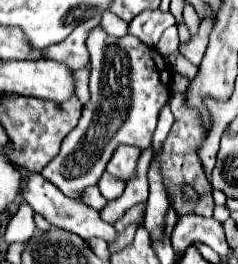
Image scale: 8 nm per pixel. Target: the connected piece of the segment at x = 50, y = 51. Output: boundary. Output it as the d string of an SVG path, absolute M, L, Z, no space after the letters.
M99 17L81 23L63 43L57 43L57 45L45 49L47 59L65 63L73 71L89 67L89 51L85 47L85 37L87 37L87 31L91 31L97 25L99 25Z

